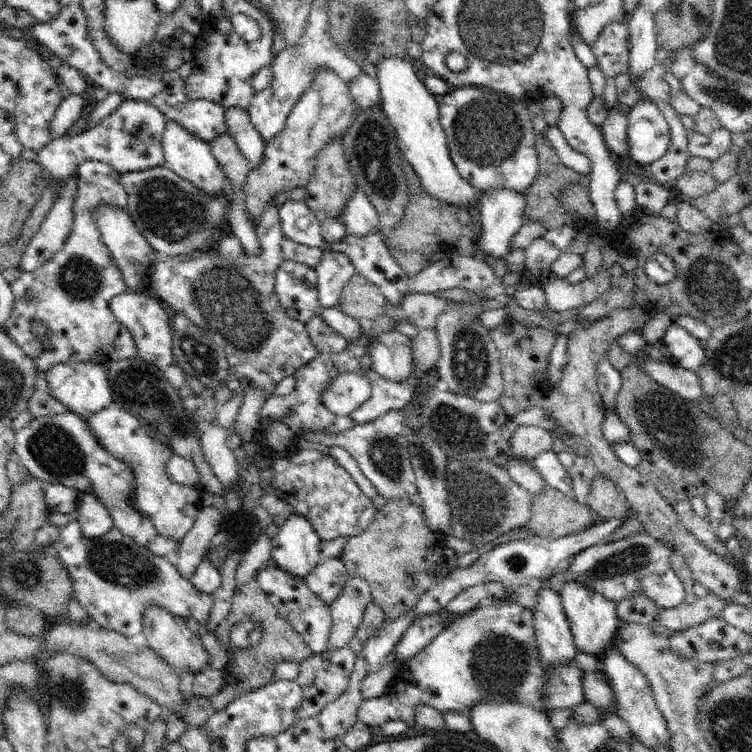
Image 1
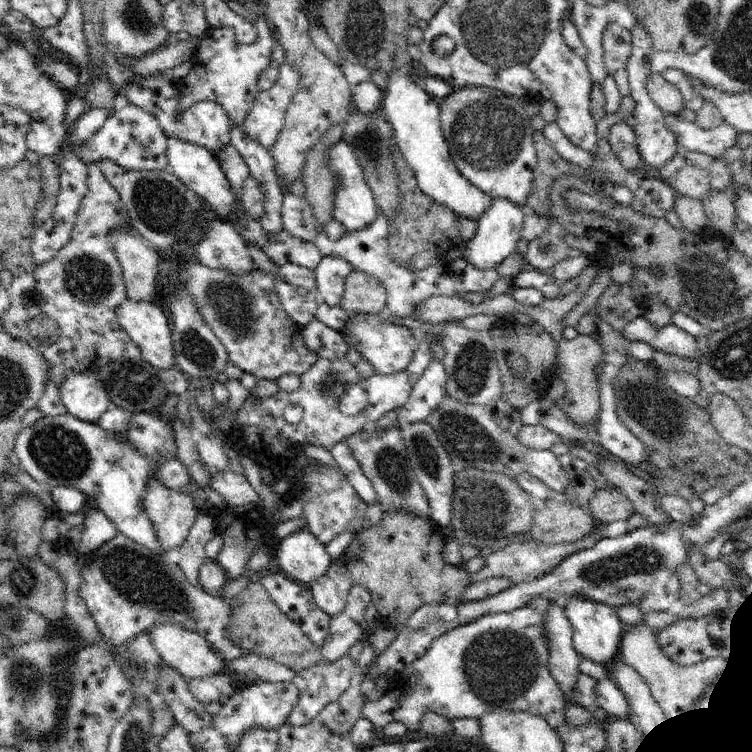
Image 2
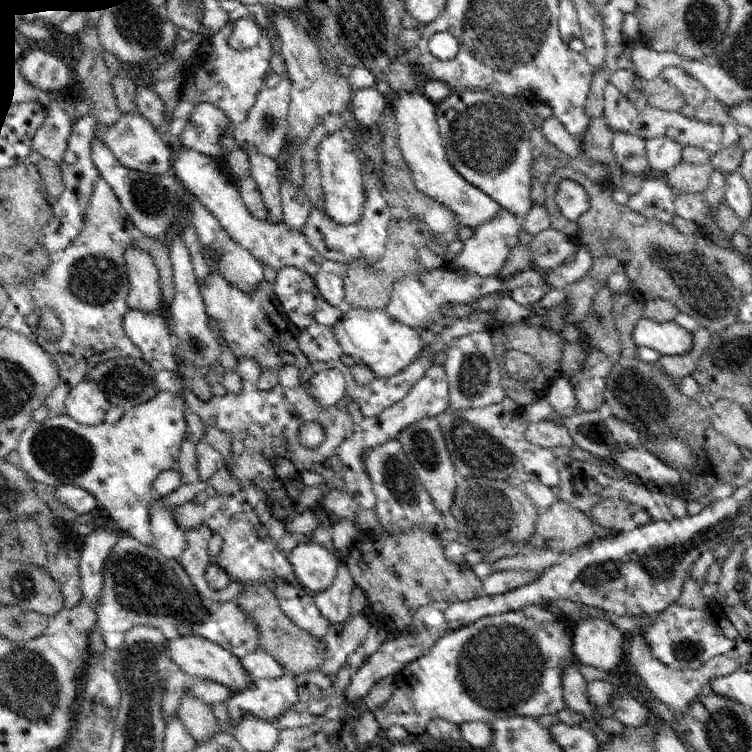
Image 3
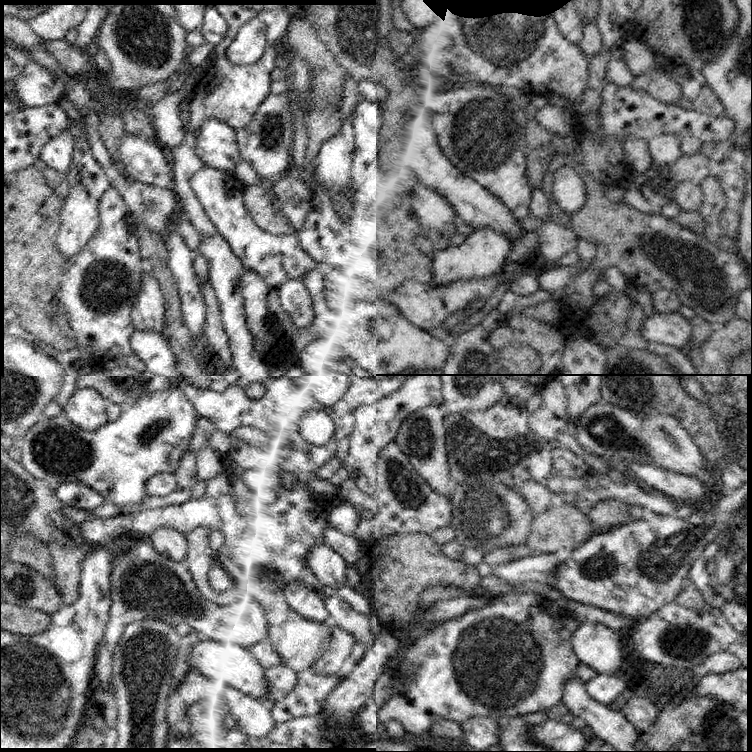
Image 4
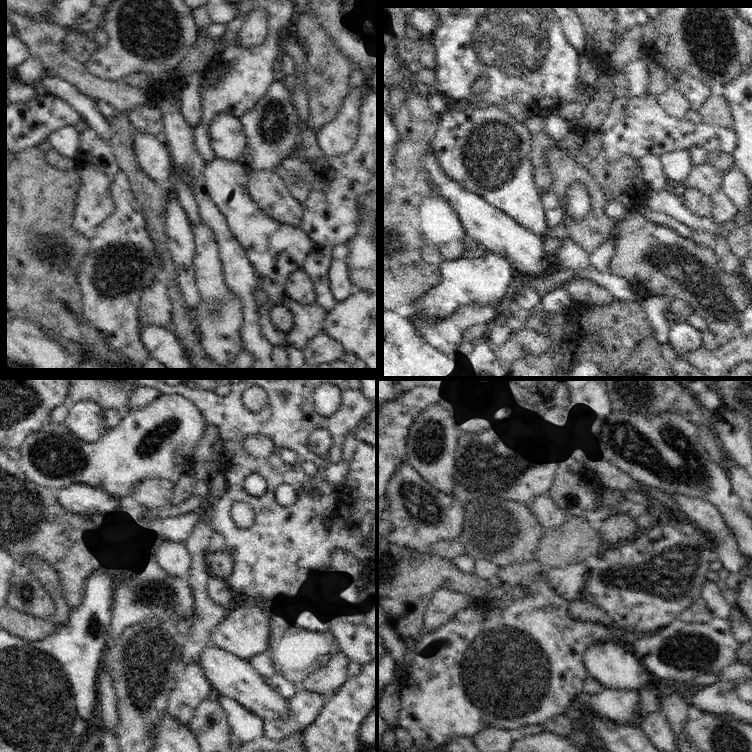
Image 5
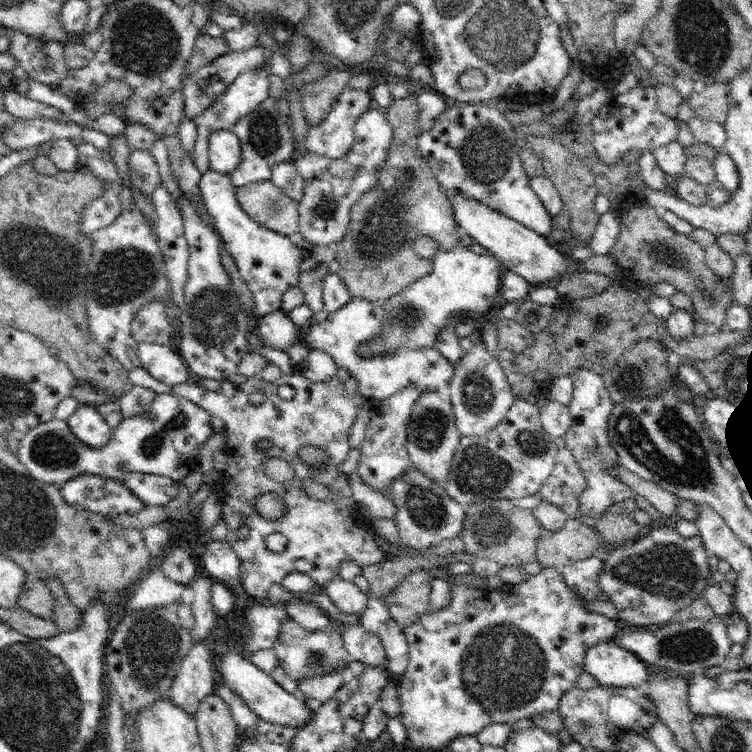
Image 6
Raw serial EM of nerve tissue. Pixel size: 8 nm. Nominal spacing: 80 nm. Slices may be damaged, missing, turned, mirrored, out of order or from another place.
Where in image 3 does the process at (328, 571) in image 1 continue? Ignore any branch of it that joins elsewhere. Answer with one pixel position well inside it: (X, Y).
(335, 604)

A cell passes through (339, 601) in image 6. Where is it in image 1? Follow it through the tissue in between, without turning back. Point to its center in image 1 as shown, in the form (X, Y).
(298, 549)

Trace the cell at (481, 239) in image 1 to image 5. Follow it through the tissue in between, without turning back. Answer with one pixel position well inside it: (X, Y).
(467, 282)

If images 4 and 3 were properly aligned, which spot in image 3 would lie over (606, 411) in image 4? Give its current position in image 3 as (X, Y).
(610, 416)

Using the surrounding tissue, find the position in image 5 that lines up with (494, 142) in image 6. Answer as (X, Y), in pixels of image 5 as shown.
(502, 149)

